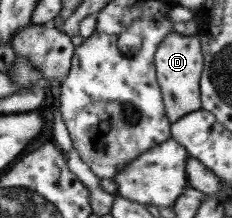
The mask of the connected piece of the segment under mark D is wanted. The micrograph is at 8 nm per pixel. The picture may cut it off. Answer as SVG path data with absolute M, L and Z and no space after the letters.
M172 31L166 34L160 43L157 43L153 64L155 67L155 78L159 85L162 103L165 107L165 116L170 123L200 110L199 100L199 77L203 66L203 55L200 49L199 36L182 35Z

